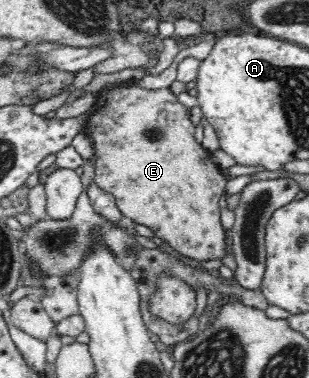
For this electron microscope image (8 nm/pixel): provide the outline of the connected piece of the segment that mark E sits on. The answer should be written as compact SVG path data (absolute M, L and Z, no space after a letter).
M140 81L116 83L98 91L94 106L84 113L86 116L77 134L86 136L94 148L94 182L115 196L123 216L147 226L183 255L197 261L221 260L225 253L225 238L218 200L222 198L228 180L224 178L222 169L211 160L212 153L196 139L198 126L192 124L190 109L178 100L172 87L142 87Z

